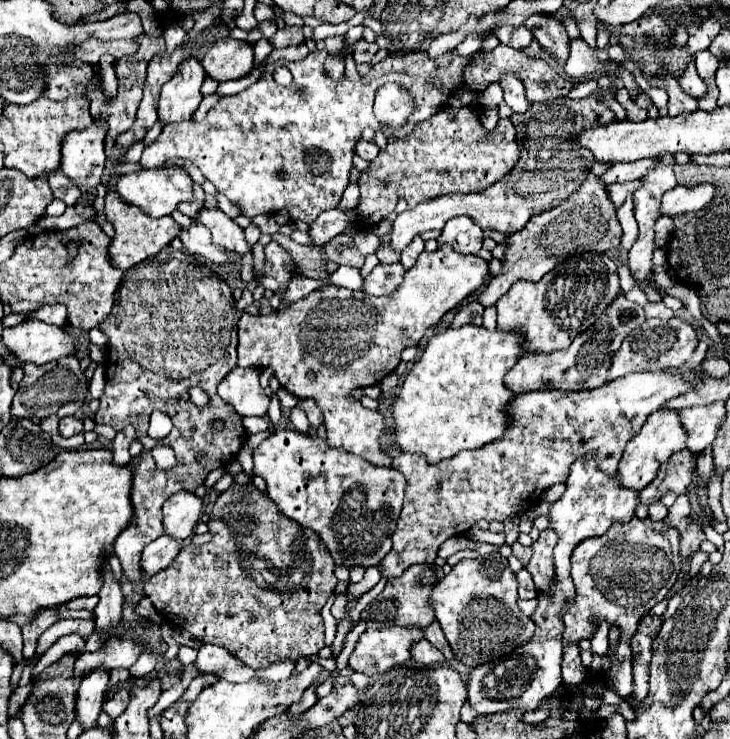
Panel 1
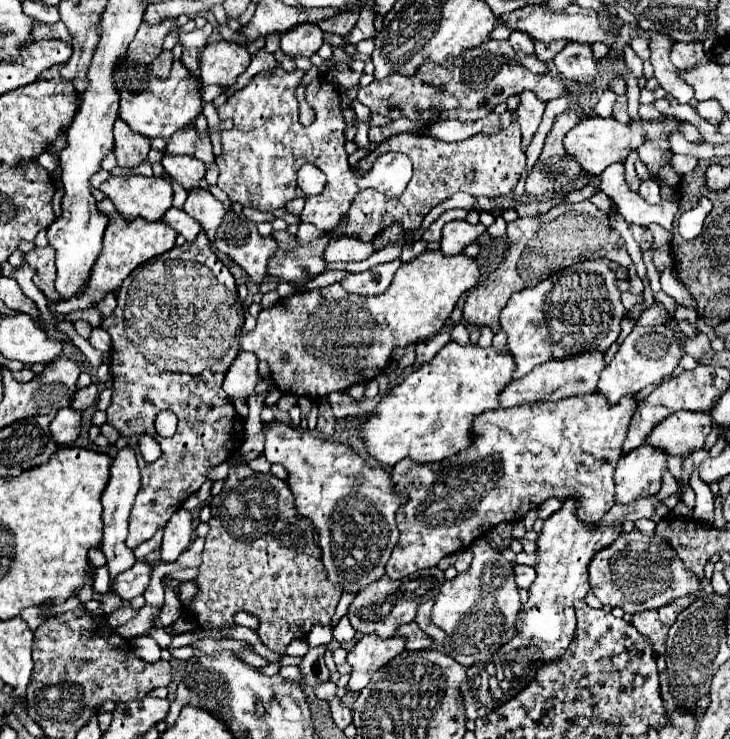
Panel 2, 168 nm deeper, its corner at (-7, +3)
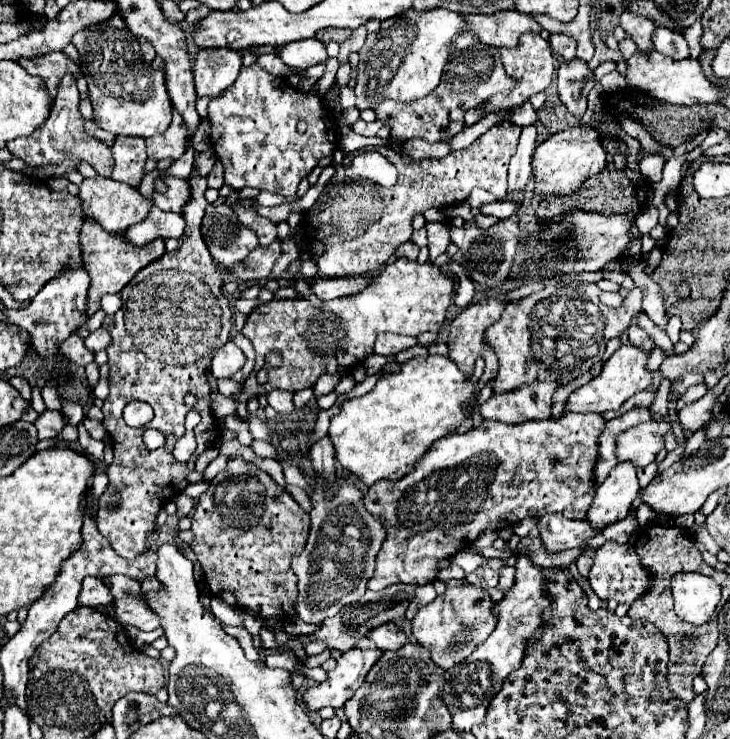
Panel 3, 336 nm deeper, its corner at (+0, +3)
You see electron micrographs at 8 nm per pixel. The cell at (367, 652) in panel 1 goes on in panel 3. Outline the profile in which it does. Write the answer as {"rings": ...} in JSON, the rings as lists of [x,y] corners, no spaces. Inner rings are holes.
{"rings":[[[356,650],[340,654],[336,660],[336,668],[328,672],[328,678],[306,690],[304,704],[308,712],[316,712],[324,706],[342,708],[346,700],[354,696],[354,692],[362,686],[366,672],[372,668],[372,664],[380,658],[382,650]]]}

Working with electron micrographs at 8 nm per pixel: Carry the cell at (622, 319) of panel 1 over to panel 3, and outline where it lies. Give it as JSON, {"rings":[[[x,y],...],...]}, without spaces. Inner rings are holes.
{"rings":[[[534,382],[520,390],[494,394],[480,406],[482,420],[494,420],[504,424],[520,424],[526,420],[548,420],[552,394],[562,386],[560,382]]]}

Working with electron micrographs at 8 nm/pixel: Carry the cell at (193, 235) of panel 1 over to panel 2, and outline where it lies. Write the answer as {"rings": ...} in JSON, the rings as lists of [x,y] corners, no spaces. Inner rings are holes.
{"rings":[[[169,208],[167,214],[163,216],[163,222],[167,222],[171,228],[175,228],[179,234],[183,234],[189,242],[193,242],[195,236],[203,230],[201,224],[197,224],[197,220],[193,220],[187,212],[183,212],[179,208]]]}

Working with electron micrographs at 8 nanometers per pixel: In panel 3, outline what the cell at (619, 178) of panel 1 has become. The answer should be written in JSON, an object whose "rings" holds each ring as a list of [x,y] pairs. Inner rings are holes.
{"rings":[[[495,201],[480,207],[480,212],[484,215],[495,216],[499,219],[509,218],[514,212],[521,211],[524,205],[516,206],[512,201]]]}

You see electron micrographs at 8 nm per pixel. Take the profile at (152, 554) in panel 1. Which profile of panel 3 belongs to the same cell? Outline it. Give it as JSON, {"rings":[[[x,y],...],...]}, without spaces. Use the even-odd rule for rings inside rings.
{"rings":[[[84,578],[82,580],[82,590],[80,590],[80,596],[78,596],[78,606],[106,606],[106,604],[112,604],[114,598],[110,594],[110,590],[104,586],[102,580],[98,578]]]}

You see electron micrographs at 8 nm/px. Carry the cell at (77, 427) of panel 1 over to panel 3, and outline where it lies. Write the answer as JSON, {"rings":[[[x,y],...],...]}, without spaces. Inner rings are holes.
{"rings":[[[44,410],[36,422],[34,422],[36,430],[38,430],[38,440],[44,438],[54,438],[62,428],[64,428],[64,418],[60,412],[56,410]]]}

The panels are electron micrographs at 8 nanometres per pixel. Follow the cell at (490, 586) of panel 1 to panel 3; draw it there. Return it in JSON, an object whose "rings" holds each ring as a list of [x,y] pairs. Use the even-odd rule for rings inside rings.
{"rings":[[[478,586],[448,588],[444,596],[438,596],[428,606],[422,606],[412,620],[414,638],[430,652],[430,658],[440,668],[452,668],[474,652],[496,628],[496,618],[492,614],[492,602],[486,590]]]}

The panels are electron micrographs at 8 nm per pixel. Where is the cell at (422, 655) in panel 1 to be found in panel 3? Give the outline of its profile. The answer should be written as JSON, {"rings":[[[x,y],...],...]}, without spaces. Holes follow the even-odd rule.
{"rings":[[[382,624],[378,628],[372,628],[368,636],[380,650],[398,650],[408,642],[408,636],[404,630],[398,630],[396,624]]]}

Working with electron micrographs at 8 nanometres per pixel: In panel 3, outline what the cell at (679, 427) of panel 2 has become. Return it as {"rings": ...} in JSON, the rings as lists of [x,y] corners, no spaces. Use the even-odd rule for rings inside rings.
{"rings":[[[642,422],[626,432],[618,434],[616,460],[632,462],[636,466],[648,466],[656,454],[664,448],[664,434],[670,430],[666,422]]]}

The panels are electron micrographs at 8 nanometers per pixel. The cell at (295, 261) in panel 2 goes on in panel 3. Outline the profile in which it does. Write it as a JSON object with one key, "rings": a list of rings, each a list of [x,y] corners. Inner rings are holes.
{"rings":[[[274,240],[270,246],[260,246],[250,252],[242,264],[234,264],[234,268],[228,268],[230,274],[238,278],[238,282],[252,282],[252,280],[264,280],[270,276],[274,262],[280,256],[280,242]]]}

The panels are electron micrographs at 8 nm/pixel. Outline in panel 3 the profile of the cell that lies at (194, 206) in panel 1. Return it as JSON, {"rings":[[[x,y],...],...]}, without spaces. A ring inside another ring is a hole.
{"rings":[[[174,110],[170,128],[158,136],[146,140],[148,158],[162,160],[162,158],[180,158],[186,152],[186,128],[182,116]]]}

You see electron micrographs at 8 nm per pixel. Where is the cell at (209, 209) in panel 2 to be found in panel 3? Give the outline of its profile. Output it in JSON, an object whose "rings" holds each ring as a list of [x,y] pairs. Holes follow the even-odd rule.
{"rings":[[[158,168],[144,176],[144,180],[140,184],[140,190],[150,202],[154,202],[154,206],[158,206],[162,210],[168,210],[168,212],[182,212],[184,204],[190,200],[188,182],[182,180],[182,178],[176,178],[168,172],[162,172]],[[156,180],[162,180],[166,184],[166,192],[156,190],[156,186],[154,186]]]}

